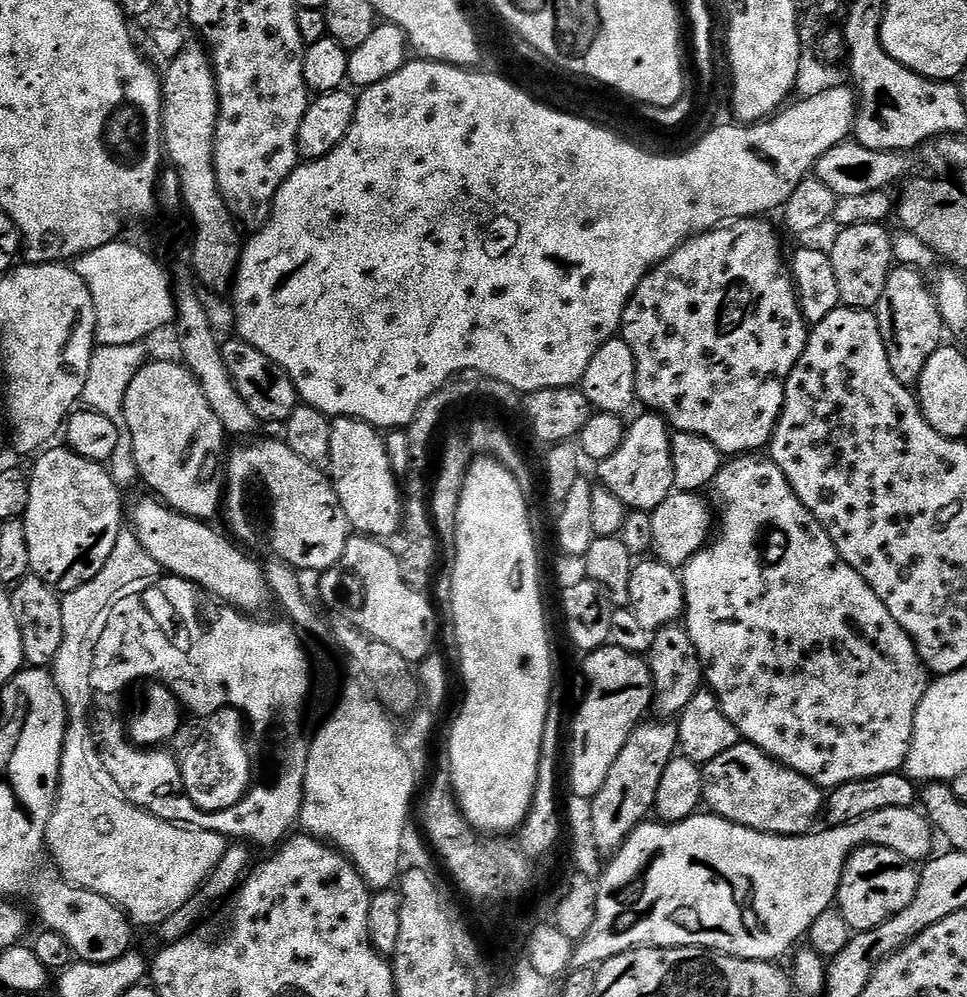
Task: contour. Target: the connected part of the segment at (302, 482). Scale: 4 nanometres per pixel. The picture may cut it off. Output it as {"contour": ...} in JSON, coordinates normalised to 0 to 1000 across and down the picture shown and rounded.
{"contour":[[[269,440],[249,444],[252,446],[241,453],[239,450],[235,458],[230,507],[231,521],[236,521],[235,533],[262,555],[281,550],[280,557],[301,570],[314,576],[334,576],[354,560],[362,537],[350,495],[342,480],[332,470],[308,459],[293,440]]]}

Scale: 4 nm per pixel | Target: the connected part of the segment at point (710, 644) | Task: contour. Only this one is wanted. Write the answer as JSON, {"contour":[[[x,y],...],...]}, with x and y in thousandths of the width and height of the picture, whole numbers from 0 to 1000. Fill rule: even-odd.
{"contour":[[[770,455],[754,460],[736,482],[735,493],[739,513],[749,514],[749,519],[746,522],[744,519],[743,533],[738,541],[729,546],[725,554],[719,554],[705,571],[705,626],[720,649],[727,670],[727,685],[739,696],[751,720],[759,724],[759,728],[772,745],[786,750],[817,772],[829,776],[850,792],[868,792],[872,786],[884,782],[908,780],[921,774],[930,775],[943,747],[947,713],[962,685],[962,675],[951,657],[947,655],[947,647],[935,635],[933,628],[925,624],[920,612],[912,608],[908,596],[904,596],[897,584],[870,560],[862,544],[858,544],[854,532],[821,495],[813,475],[809,475],[809,471],[793,456]]]}

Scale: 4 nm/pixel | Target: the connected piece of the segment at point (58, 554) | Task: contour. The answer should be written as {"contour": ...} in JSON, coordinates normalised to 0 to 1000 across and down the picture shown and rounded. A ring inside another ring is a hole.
{"contour":[[[69,447],[58,448],[51,448],[36,458],[37,466],[31,469],[31,473],[34,478],[41,477],[42,489],[39,480],[31,480],[31,508],[27,508],[23,521],[27,548],[31,548],[32,577],[43,580],[43,584],[65,596],[93,584],[110,567],[130,522],[130,506],[128,510],[128,502],[124,498],[127,497],[126,491],[116,482],[116,475],[109,466],[85,459]],[[62,481],[74,481],[74,486],[62,485]]]}

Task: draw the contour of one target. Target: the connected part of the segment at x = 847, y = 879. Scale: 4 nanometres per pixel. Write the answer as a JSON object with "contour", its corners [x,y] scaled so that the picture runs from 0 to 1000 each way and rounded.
{"contour":[[[912,849],[889,851],[882,855],[873,870],[865,898],[867,913],[882,936],[899,935],[901,931],[912,929],[912,925],[925,921],[929,913],[937,913],[937,909],[941,909],[947,896],[948,882],[948,872],[925,857],[925,853],[916,853]]]}

